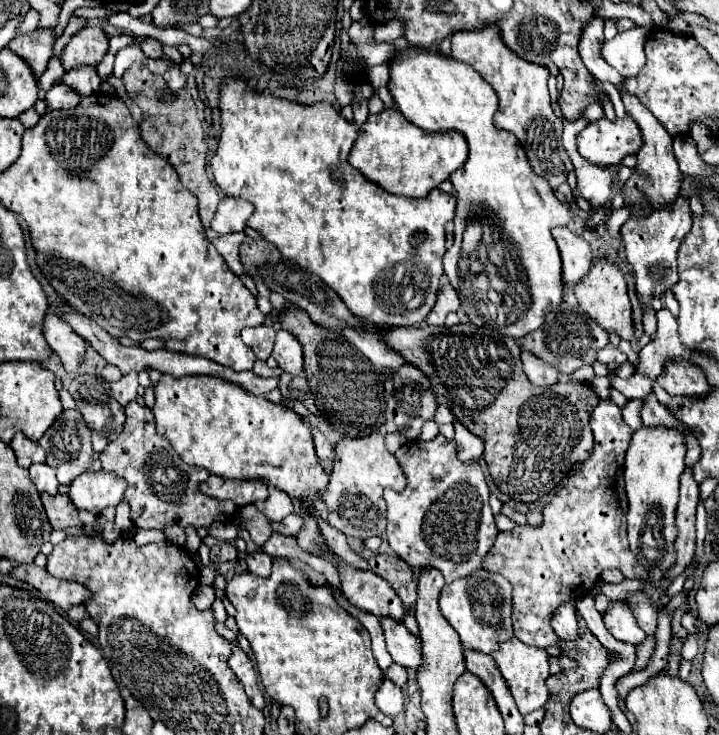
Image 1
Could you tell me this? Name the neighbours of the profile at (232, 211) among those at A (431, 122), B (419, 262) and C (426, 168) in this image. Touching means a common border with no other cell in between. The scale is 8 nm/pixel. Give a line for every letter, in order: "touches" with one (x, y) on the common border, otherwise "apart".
A: apart
B: touches (243, 199)
C: apart

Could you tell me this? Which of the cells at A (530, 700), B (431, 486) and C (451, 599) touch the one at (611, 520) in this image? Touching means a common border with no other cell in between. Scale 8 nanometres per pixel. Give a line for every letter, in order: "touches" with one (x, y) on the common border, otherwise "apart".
A: touches (527, 644)
B: touches (489, 550)
C: touches (512, 595)

